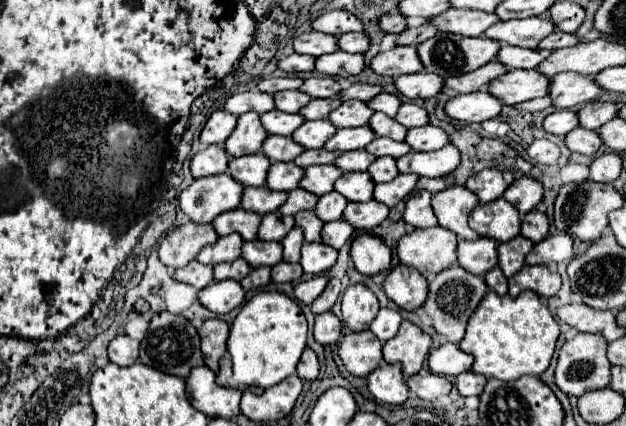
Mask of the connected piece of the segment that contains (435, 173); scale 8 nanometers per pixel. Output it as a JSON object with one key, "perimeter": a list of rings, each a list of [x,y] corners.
{"perimeter":[[[453,145],[429,153],[409,151],[407,155],[397,159],[397,169],[399,173],[415,173],[419,177],[439,177],[453,171],[461,161],[459,157],[461,155]]]}

